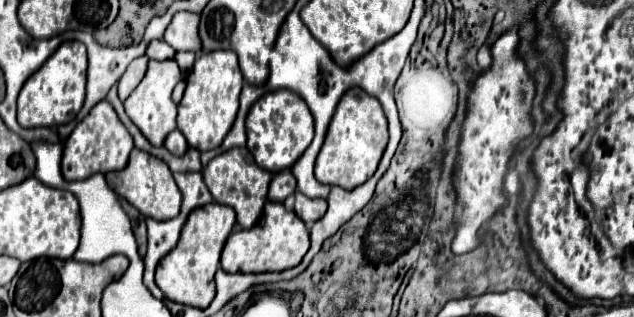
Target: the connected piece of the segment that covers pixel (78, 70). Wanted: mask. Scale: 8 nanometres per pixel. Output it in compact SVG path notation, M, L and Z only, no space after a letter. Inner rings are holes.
M64 42L44 62L36 74L32 74L18 96L18 124L24 128L60 126L76 118L84 102L86 88L86 46L82 42Z

